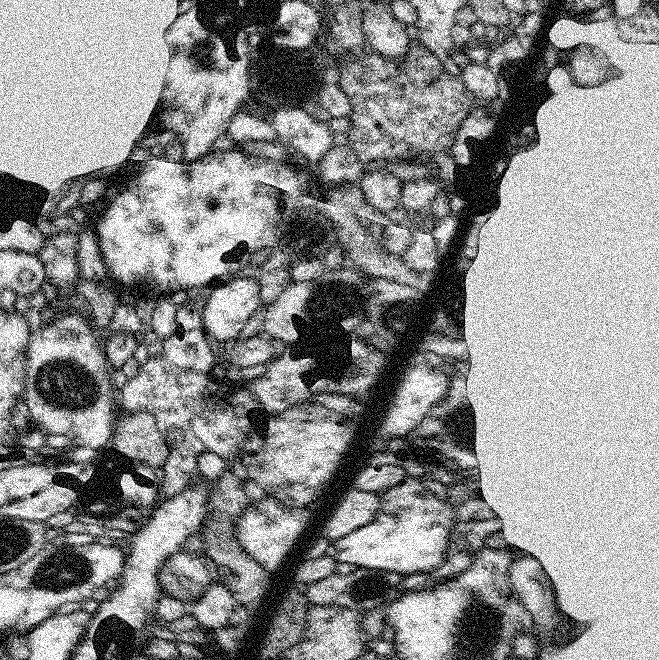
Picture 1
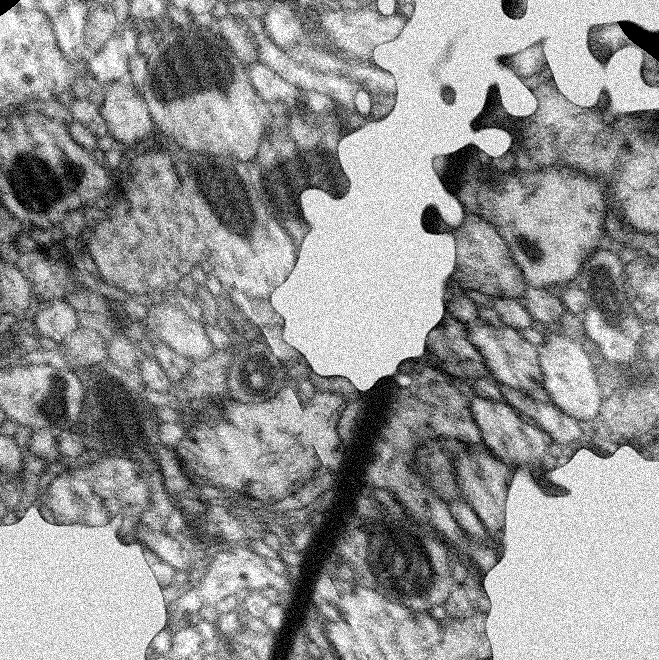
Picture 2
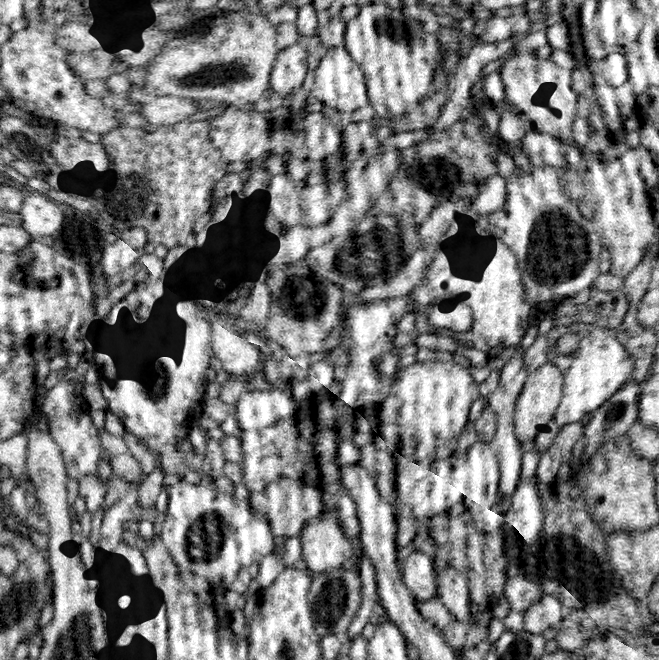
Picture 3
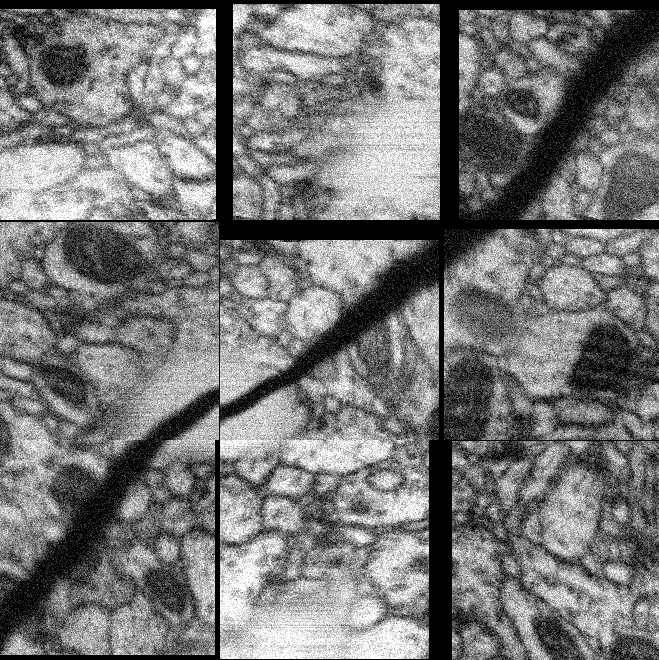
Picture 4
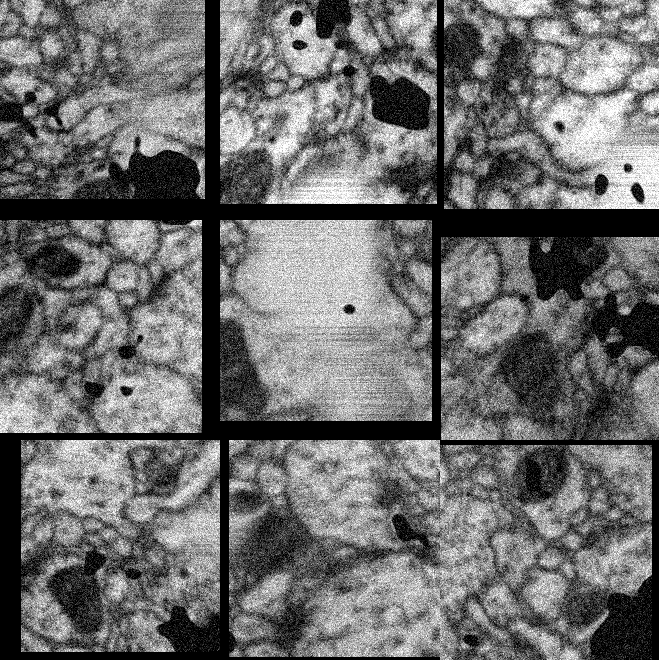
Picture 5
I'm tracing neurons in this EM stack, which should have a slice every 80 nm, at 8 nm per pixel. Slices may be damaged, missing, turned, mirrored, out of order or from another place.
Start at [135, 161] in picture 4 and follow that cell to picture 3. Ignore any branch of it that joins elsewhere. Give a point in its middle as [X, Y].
[127, 510]

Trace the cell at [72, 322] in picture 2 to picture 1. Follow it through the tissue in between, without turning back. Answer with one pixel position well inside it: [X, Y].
[384, 32]

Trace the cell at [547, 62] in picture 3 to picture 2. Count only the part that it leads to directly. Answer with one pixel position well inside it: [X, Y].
[373, 36]

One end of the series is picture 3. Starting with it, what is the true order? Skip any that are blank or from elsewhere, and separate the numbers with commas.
3, 1, 5, 4, 2

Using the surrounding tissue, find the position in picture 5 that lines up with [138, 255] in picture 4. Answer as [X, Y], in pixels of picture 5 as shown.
[513, 476]

